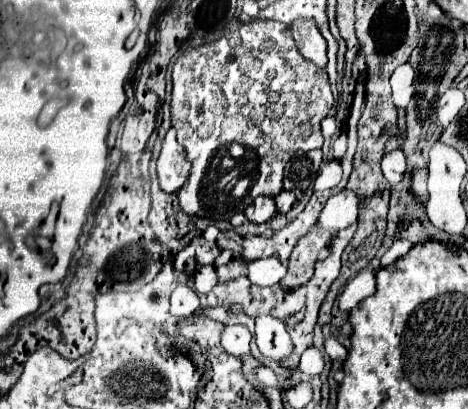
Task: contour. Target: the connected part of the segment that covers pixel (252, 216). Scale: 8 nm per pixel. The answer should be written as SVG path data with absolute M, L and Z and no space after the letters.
M256 197L252 205L248 205L244 209L244 215L248 217L248 221L252 223L266 223L276 215L276 203L272 197Z

